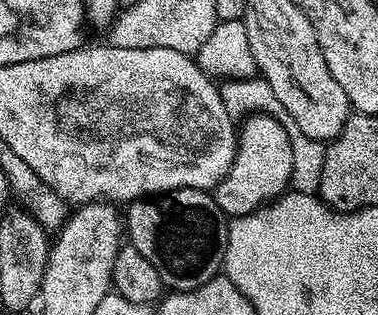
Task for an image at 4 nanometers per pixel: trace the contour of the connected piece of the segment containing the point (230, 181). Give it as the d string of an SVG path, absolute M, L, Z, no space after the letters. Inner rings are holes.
M249 114L239 123L236 135L238 147L235 150L233 164L228 174L221 179L212 192L217 206L230 218L251 214L268 201L285 193L289 187L292 168L292 144L285 123L267 114Z

